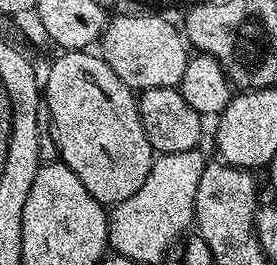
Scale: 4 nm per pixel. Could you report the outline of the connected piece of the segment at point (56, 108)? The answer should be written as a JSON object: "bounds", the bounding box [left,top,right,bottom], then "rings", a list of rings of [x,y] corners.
{"bounds":[42,50,154,208],"rings":[[[69,50],[59,56],[61,58],[48,70],[48,79],[43,79],[42,82],[42,98],[49,108],[52,136],[56,140],[59,161],[65,162],[78,176],[78,180],[82,180],[82,184],[86,184],[86,188],[90,192],[90,196],[94,196],[94,200],[98,200],[106,208],[117,206],[122,200],[134,196],[134,192],[138,192],[138,188],[142,188],[142,184],[146,181],[146,176],[150,172],[154,161],[152,145],[150,140],[146,140],[146,130],[142,128],[140,104],[137,95],[125,82],[118,80],[118,75],[114,73],[114,68],[110,68],[110,64],[106,64],[99,53],[89,52],[88,50]]]}

